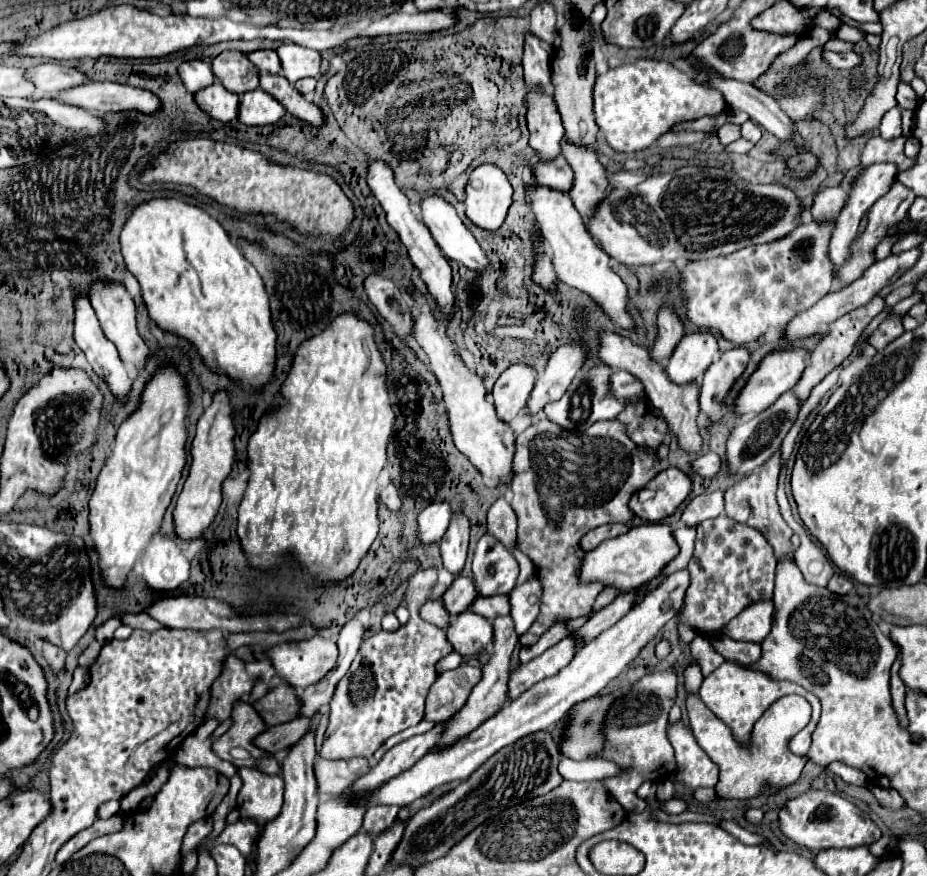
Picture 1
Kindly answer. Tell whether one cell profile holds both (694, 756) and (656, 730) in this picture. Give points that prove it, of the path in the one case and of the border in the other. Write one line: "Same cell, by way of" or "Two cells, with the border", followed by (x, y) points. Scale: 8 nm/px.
Two cells, with the border (671, 720), (667, 726), (667, 736), (674, 748), (676, 760), (676, 772), (673, 774), (672, 779)

